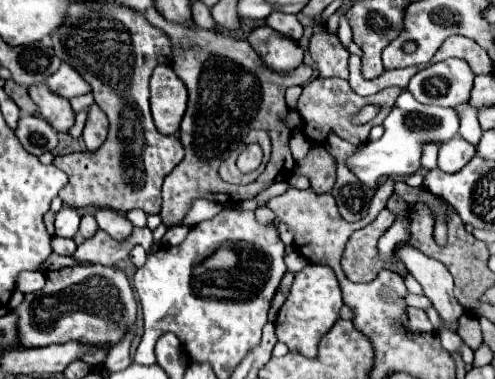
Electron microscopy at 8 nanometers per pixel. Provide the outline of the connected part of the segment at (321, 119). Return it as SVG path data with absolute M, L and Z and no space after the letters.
M314 78L310 84L304 86L302 96L298 100L298 112L300 112L302 122L304 122L302 124L302 132L306 134L306 138L310 142L324 144L328 132L336 132L336 134L340 134L344 140L348 140L352 144L364 144L368 140L368 132L372 128L372 122L354 124L352 118L342 116L342 92L348 92L352 98L356 98L360 108L366 104L364 98L360 98L358 94L354 94L354 90L350 88L348 80L342 80L342 78Z

